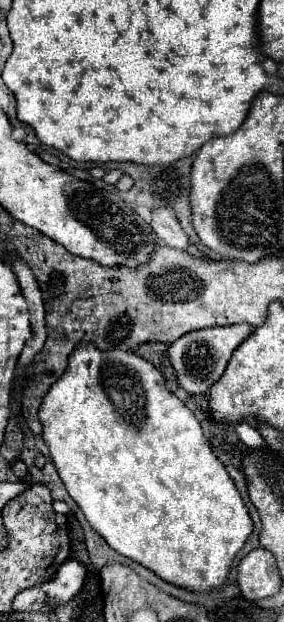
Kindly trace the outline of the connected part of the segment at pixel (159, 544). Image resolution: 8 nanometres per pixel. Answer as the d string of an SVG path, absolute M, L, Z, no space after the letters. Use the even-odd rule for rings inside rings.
M82 343L70 355L70 363L68 363L68 369L64 371L64 375L46 393L46 397L40 405L40 415L38 417L42 419L42 425L44 425L42 435L44 435L44 441L50 447L52 461L58 469L58 473L60 473L60 479L62 479L66 491L76 501L76 505L82 509L82 513L86 515L92 529L98 531L114 551L118 551L120 555L144 565L146 569L156 573L166 583L172 583L176 587L182 587L182 589L188 589L188 591L194 591L194 593L216 591L216 589L222 589L228 583L230 565L232 565L236 553L246 545L248 537L252 535L254 523L248 515L248 509L246 509L232 477L228 475L226 467L218 461L218 457L212 453L206 437L202 435L202 427L200 427L198 419L174 393L170 393L166 389L162 373L152 363L134 355L132 351L112 349L112 351L104 353L104 351L96 349L92 343Z

